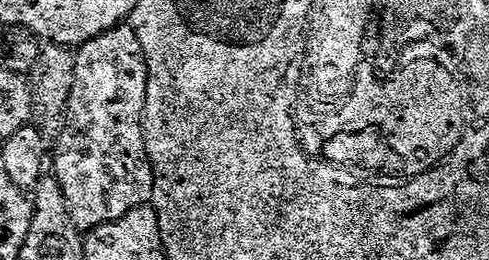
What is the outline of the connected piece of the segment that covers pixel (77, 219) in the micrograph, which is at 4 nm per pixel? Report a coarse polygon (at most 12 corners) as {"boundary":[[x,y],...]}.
{"boundary":[[133,23],[76,52],[52,174],[79,232],[154,198]]}

